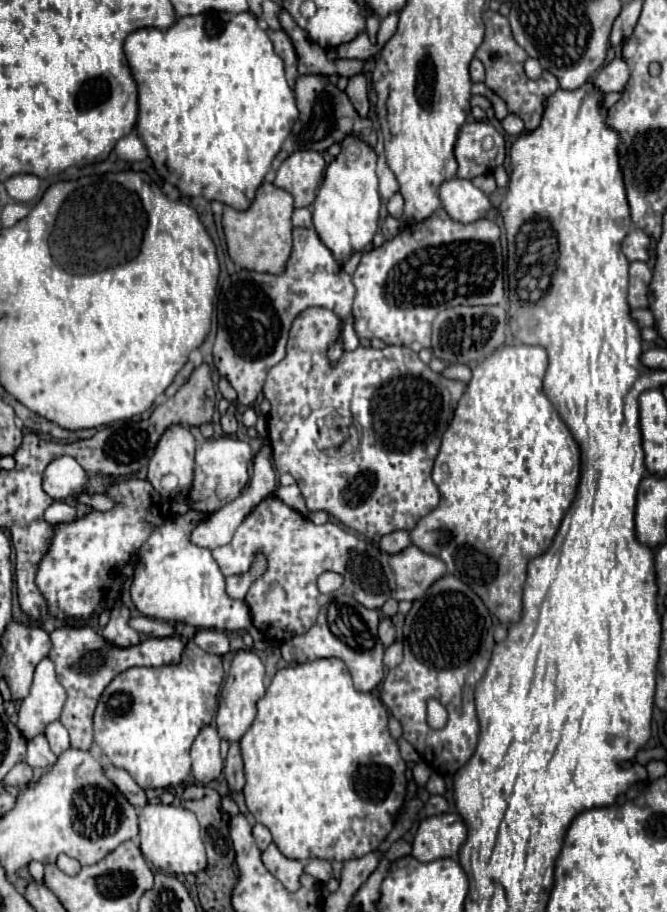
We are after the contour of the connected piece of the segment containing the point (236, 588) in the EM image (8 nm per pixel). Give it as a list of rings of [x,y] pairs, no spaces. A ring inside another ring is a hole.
[[[257,554],[257,560],[253,564],[253,570],[247,572],[247,574],[239,574],[239,576],[229,576],[225,580],[225,586],[227,586],[227,594],[235,600],[243,600],[249,586],[265,572],[265,558],[263,554]]]

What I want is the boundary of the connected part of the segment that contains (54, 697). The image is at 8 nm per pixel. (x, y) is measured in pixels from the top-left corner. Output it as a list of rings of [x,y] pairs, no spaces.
[[[43,658],[35,668],[31,692],[19,706],[17,728],[23,732],[23,736],[27,740],[35,738],[47,724],[59,720],[65,698],[67,694],[55,676],[53,662]]]

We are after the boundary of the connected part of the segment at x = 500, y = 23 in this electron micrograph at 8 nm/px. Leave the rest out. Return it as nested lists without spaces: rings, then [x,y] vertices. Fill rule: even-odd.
[[[493,10],[483,12],[483,24],[485,24],[485,38],[479,50],[475,52],[475,58],[479,58],[485,66],[485,86],[493,90],[501,100],[505,100],[507,110],[511,114],[517,114],[525,122],[525,130],[535,130],[541,124],[543,116],[543,100],[549,98],[559,84],[555,84],[555,76],[549,72],[543,72],[539,80],[529,80],[523,70],[523,62],[527,60],[527,52],[517,46],[509,20],[501,14],[491,14]]]

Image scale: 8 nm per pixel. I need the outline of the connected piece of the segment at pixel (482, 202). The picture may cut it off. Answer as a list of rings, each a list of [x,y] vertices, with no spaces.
[[[451,178],[441,184],[439,188],[441,206],[445,212],[461,224],[471,224],[479,218],[485,218],[487,210],[491,208],[489,196],[473,186],[471,180]]]

